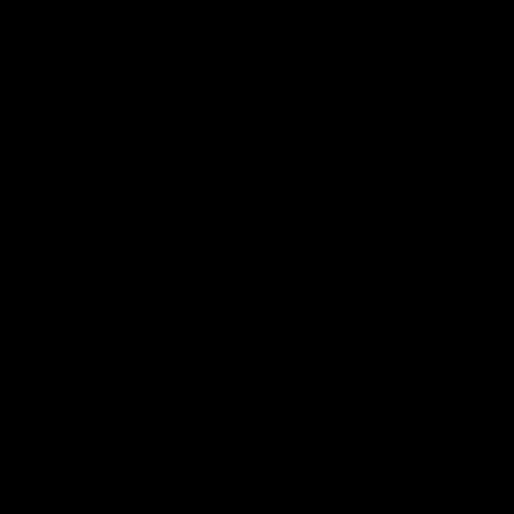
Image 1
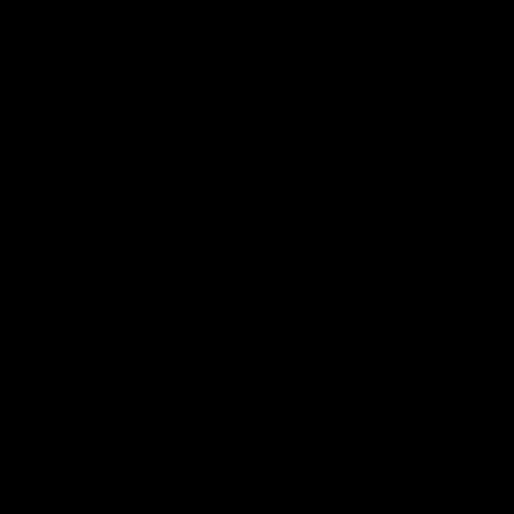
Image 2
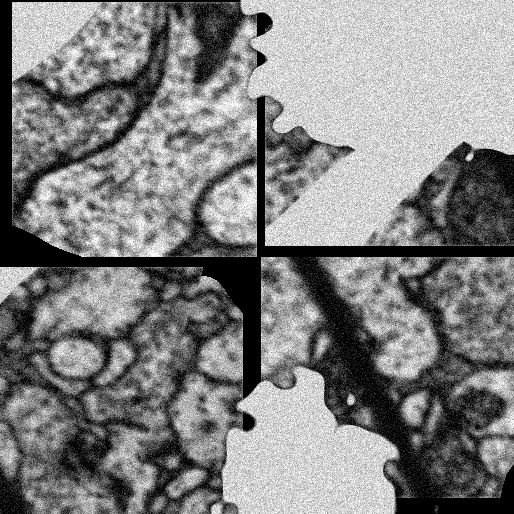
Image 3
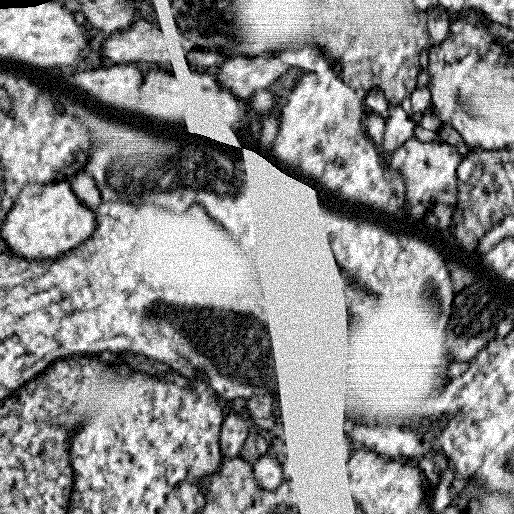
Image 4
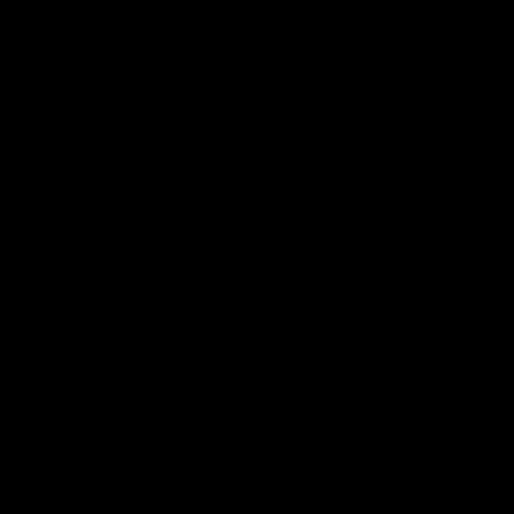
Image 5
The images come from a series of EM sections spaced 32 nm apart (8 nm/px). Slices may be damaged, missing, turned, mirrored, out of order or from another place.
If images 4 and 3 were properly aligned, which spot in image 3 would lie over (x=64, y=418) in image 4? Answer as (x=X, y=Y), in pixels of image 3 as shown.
(x=77, y=111)

